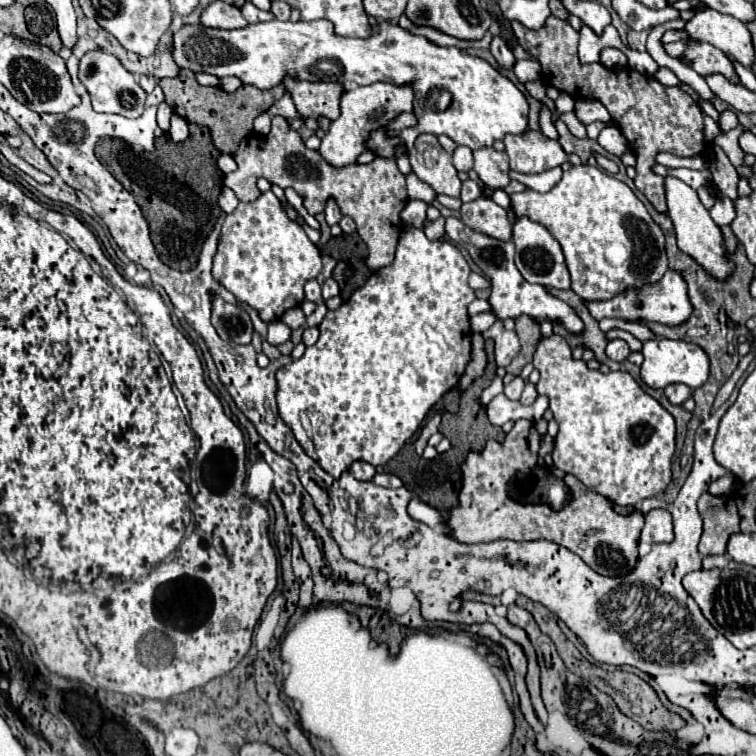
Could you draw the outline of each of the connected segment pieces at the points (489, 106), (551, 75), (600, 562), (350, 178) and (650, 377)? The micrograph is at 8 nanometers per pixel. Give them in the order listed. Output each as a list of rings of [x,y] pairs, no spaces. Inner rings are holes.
[[[270,20],[260,24],[250,24],[240,30],[216,30],[204,26],[184,26],[174,36],[174,60],[182,70],[188,72],[206,72],[218,78],[236,76],[244,84],[252,84],[260,90],[270,90],[282,84],[282,78],[290,76],[294,80],[308,80],[308,82],[338,82],[338,84],[374,84],[374,82],[410,82],[414,88],[414,114],[418,124],[400,132],[390,132],[390,138],[402,138],[406,144],[406,153],[412,149],[412,144],[418,134],[446,134],[456,144],[468,146],[472,150],[490,148],[494,140],[502,140],[506,134],[522,134],[528,127],[529,105],[524,94],[504,78],[496,68],[492,68],[486,60],[460,52],[458,48],[440,48],[430,44],[422,36],[412,36],[410,32],[402,30],[398,24],[384,28],[382,24],[374,26],[374,34],[370,38],[344,38],[334,34],[334,26],[328,20],[314,20],[314,22],[282,22]],[[434,88],[448,90],[452,94],[452,102],[444,112],[432,110],[434,102]]]
[[[550,16],[540,30],[530,30],[530,28],[522,26],[520,22],[512,22],[512,30],[514,30],[516,38],[518,38],[518,44],[542,64],[542,82],[544,84],[550,84],[550,86],[558,88],[560,92],[570,94],[574,100],[594,98],[594,100],[598,100],[598,102],[602,102],[606,106],[606,110],[612,116],[612,122],[622,130],[622,134],[626,136],[630,148],[636,154],[636,160],[638,160],[636,178],[634,178],[636,188],[654,204],[654,208],[658,212],[666,212],[664,178],[656,176],[652,172],[654,156],[658,152],[670,152],[670,154],[676,154],[676,156],[700,156],[700,154],[708,152],[706,144],[704,144],[704,136],[702,136],[702,130],[704,130],[702,112],[692,102],[692,98],[686,92],[682,92],[678,86],[664,86],[654,76],[644,76],[644,74],[640,74],[640,72],[636,72],[632,68],[608,70],[602,64],[582,64],[582,62],[578,62],[578,56],[576,56],[578,54],[578,32],[568,22],[562,22],[562,20],[554,18],[554,16]]]
[[[518,420],[512,432],[506,434],[502,444],[488,440],[482,454],[470,452],[462,472],[464,486],[460,490],[460,506],[450,512],[448,528],[458,542],[492,542],[500,538],[508,540],[550,540],[566,546],[578,554],[592,570],[602,576],[626,576],[638,562],[638,538],[644,526],[640,512],[620,516],[612,510],[610,500],[590,492],[578,478],[566,476],[564,482],[572,490],[572,500],[560,512],[554,512],[548,504],[522,506],[508,498],[506,486],[516,472],[530,472],[538,460],[540,434],[534,430],[530,420]],[[534,440],[534,448],[532,448]]]
[[[276,116],[272,120],[272,130],[268,136],[248,134],[240,142],[238,150],[234,152],[238,168],[230,174],[224,174],[222,184],[234,190],[240,202],[254,202],[260,196],[256,180],[264,176],[266,180],[278,184],[280,188],[292,186],[302,196],[302,200],[306,200],[306,210],[312,216],[324,212],[326,200],[334,198],[340,206],[340,212],[356,222],[358,234],[368,246],[366,266],[370,270],[380,270],[382,266],[388,266],[394,260],[398,236],[404,226],[400,220],[400,212],[408,202],[408,194],[406,194],[406,178],[396,166],[400,150],[404,150],[402,142],[394,158],[378,156],[370,164],[348,164],[342,168],[334,168],[320,156],[318,150],[306,148],[300,134],[296,130],[290,130],[288,122],[282,116]]]
[[[654,338],[644,342],[642,346],[644,362],[642,362],[642,382],[650,388],[666,388],[670,384],[686,384],[692,390],[702,386],[710,374],[710,360],[700,346],[694,346],[684,340],[668,340],[668,338]]]

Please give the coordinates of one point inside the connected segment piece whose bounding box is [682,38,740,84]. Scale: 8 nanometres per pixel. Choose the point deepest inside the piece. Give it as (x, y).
(705, 59)

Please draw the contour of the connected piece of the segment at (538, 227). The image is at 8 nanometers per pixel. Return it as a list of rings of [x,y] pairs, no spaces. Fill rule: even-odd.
[[[520,218],[518,222],[514,222],[512,242],[516,244],[516,266],[528,282],[540,284],[546,288],[558,288],[558,290],[570,288],[570,274],[566,268],[562,246],[542,224],[532,222],[528,218]]]

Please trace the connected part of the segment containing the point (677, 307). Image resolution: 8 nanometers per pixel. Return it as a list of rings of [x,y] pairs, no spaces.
[[[668,270],[662,280],[654,282],[654,284],[646,284],[642,288],[628,288],[620,294],[616,294],[612,300],[604,300],[604,302],[586,302],[590,314],[596,320],[602,320],[606,316],[610,318],[624,318],[624,320],[644,320],[644,322],[658,322],[658,324],[666,324],[666,326],[680,326],[682,322],[686,322],[686,318],[690,318],[692,314],[692,302],[688,298],[688,286],[686,280],[682,278],[680,272],[676,270]]]

